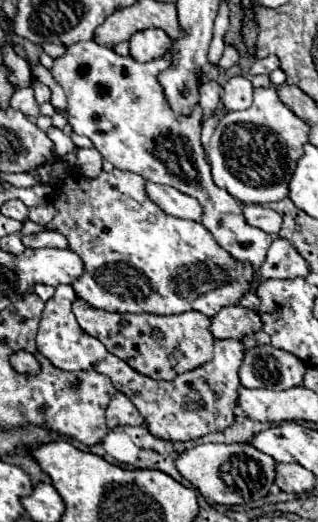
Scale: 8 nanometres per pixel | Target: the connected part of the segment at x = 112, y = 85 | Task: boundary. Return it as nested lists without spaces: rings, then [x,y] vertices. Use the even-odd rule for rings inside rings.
[[[80,42],[68,46],[68,52],[54,60],[52,74],[58,80],[58,84],[64,88],[64,94],[68,98],[68,122],[72,124],[76,134],[84,134],[92,140],[94,148],[104,156],[104,160],[112,162],[120,170],[130,170],[140,174],[146,180],[152,180],[156,184],[168,184],[176,188],[178,192],[192,196],[202,206],[202,224],[204,228],[214,236],[216,244],[230,252],[232,258],[238,262],[250,262],[254,270],[254,278],[250,280],[250,292],[256,294],[260,286],[260,266],[266,260],[266,250],[272,244],[272,236],[250,226],[242,214],[242,202],[236,200],[232,194],[228,194],[224,188],[216,186],[210,174],[210,164],[200,140],[200,128],[202,128],[202,106],[196,104],[190,114],[176,114],[170,102],[166,100],[162,92],[162,84],[158,76],[172,66],[172,62],[178,58],[178,52],[166,52],[162,58],[140,64],[132,56],[118,56],[112,48],[100,46],[96,42]]]

